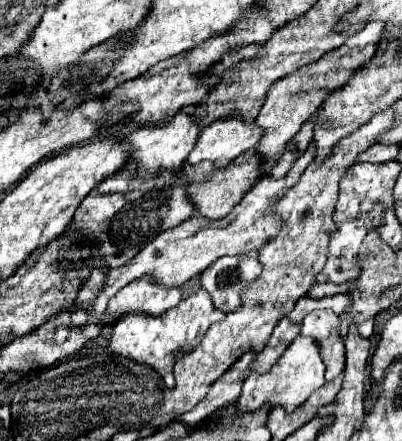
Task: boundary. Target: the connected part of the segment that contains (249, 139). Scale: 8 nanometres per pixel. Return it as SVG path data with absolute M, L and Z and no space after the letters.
M220 120L214 122L212 126L204 128L196 140L196 146L188 154L188 164L198 164L198 162L212 162L216 170L224 170L232 160L236 160L240 154L252 150L256 146L256 128L252 124L244 124L242 120Z

